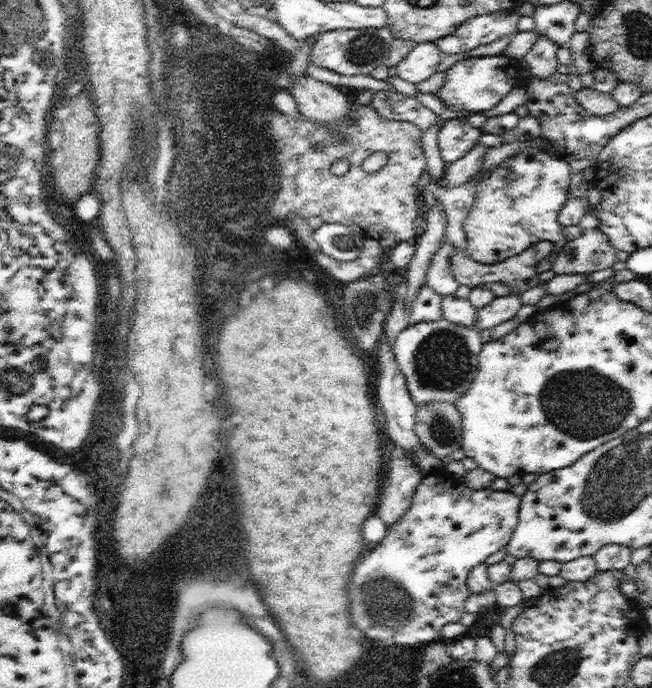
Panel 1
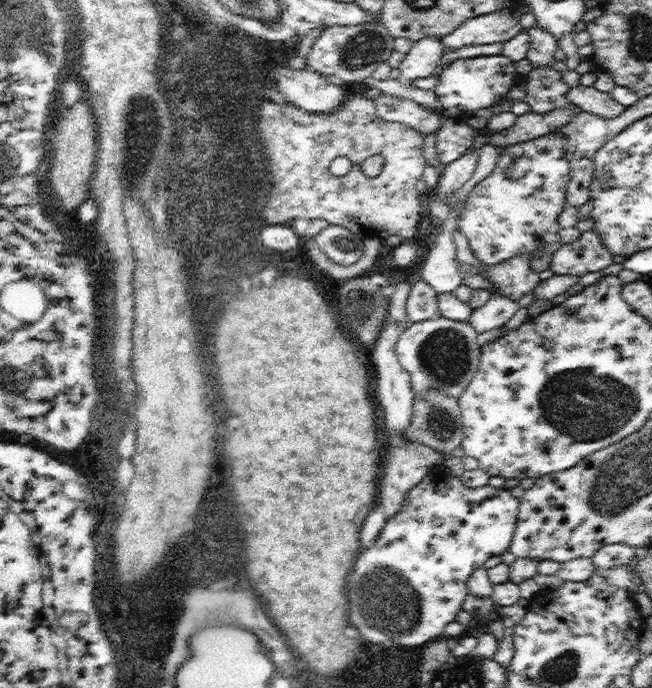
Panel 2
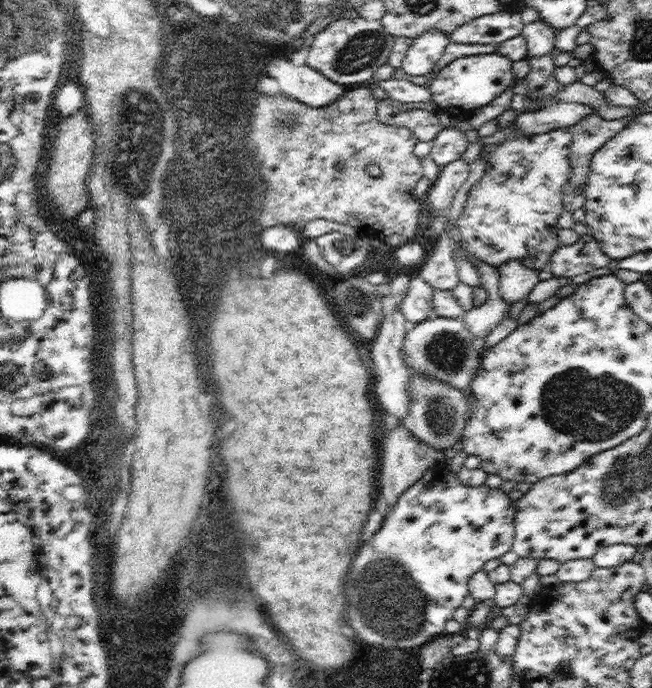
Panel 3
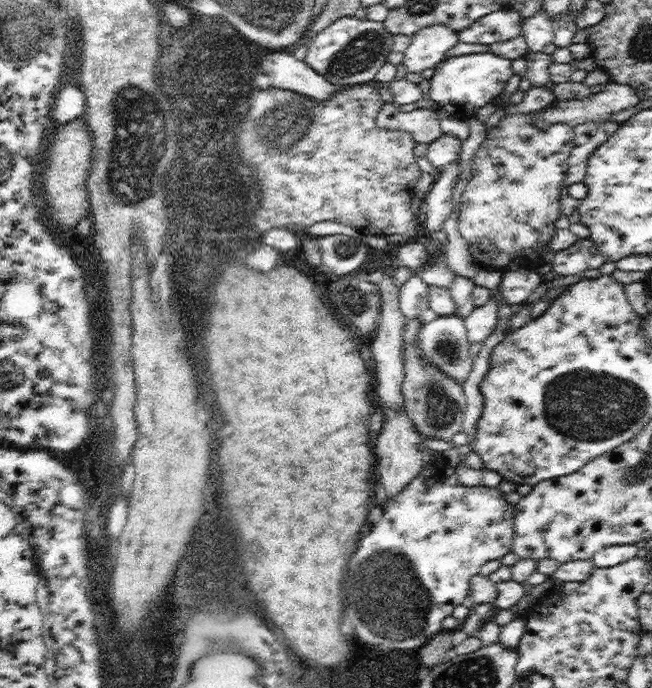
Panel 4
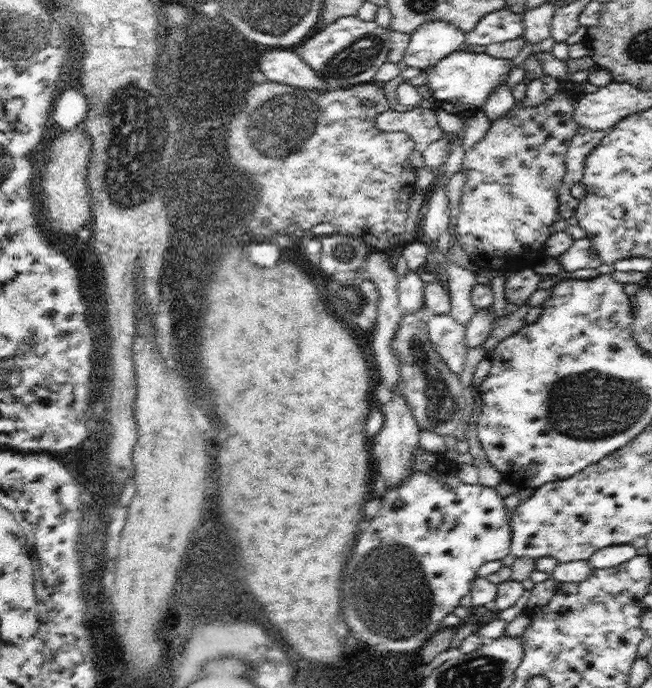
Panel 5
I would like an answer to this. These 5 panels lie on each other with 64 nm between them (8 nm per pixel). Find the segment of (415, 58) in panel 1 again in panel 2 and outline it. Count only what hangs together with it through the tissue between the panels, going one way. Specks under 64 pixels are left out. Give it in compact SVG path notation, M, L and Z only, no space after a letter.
M421 38L417 40L407 56L397 66L403 82L413 82L415 78L431 76L433 68L439 66L439 58L443 54L441 38Z

